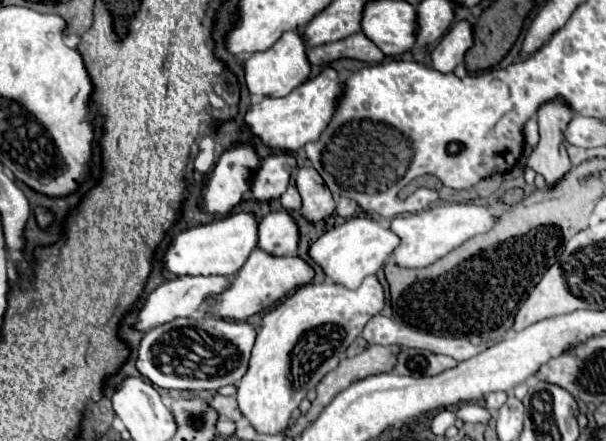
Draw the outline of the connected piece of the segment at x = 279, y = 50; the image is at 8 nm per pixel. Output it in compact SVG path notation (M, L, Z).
M297 30L285 32L285 36L281 36L281 40L273 44L273 48L249 56L243 62L243 70L245 70L245 84L251 96L271 96L271 98L287 96L293 88L297 88L307 80L311 70L309 60L305 56L305 42L301 34Z

